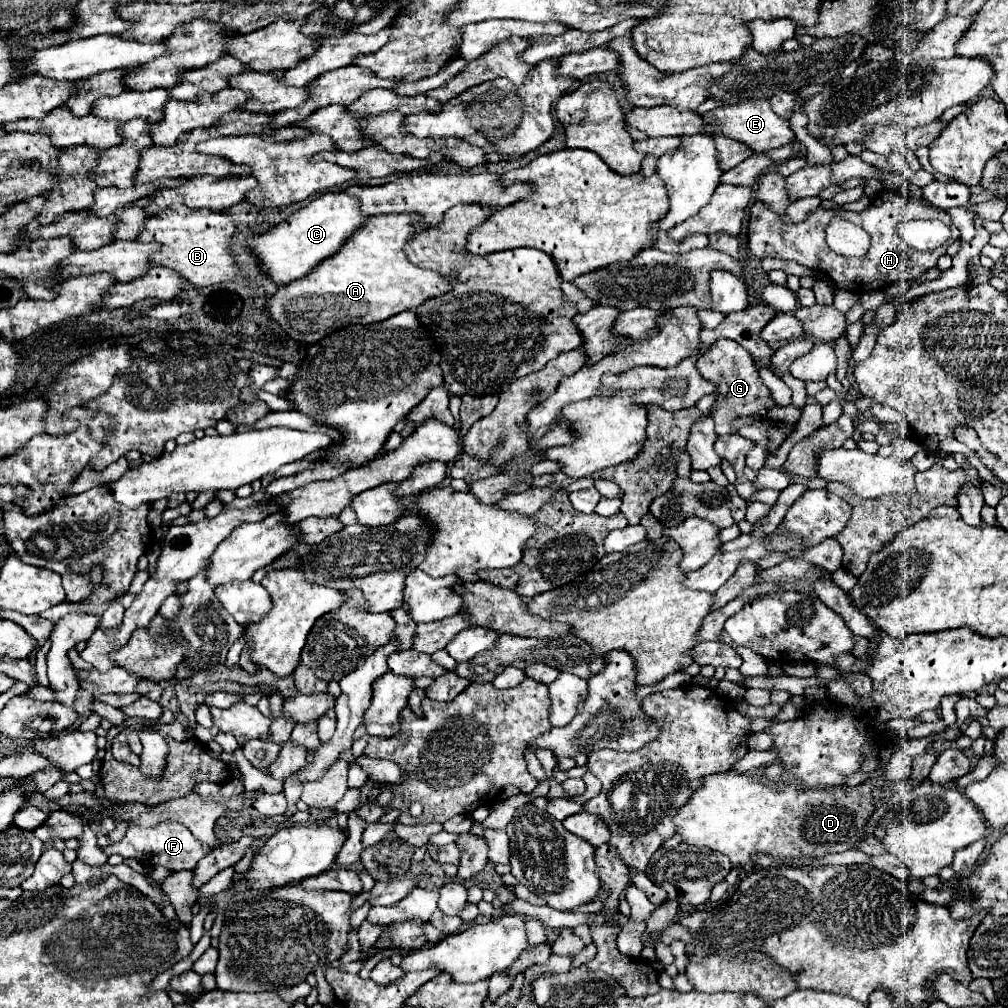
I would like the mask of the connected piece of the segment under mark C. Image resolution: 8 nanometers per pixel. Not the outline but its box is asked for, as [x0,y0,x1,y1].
[245,192,367,284]

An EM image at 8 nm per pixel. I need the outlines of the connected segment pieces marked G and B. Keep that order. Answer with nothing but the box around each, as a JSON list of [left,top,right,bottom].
[[697,338,777,436],[135,204,239,288]]

